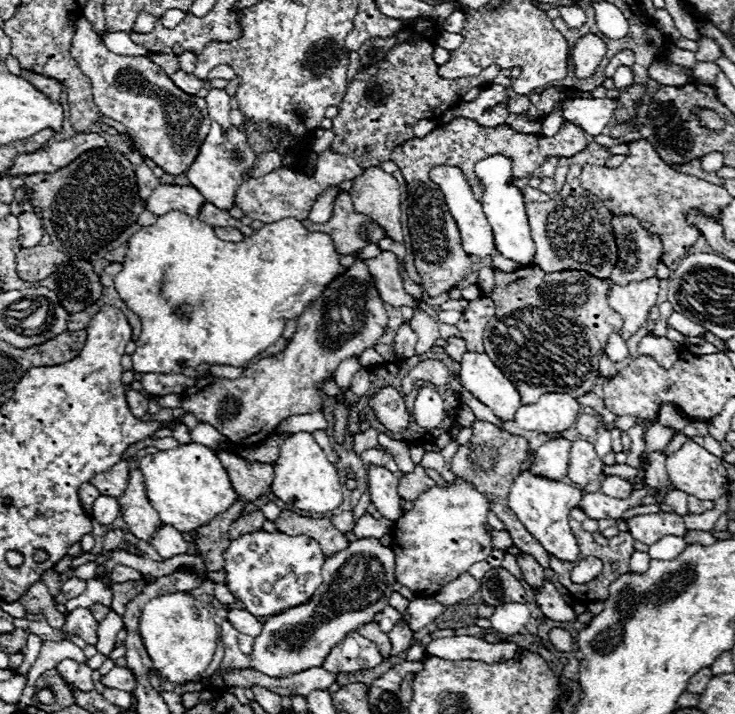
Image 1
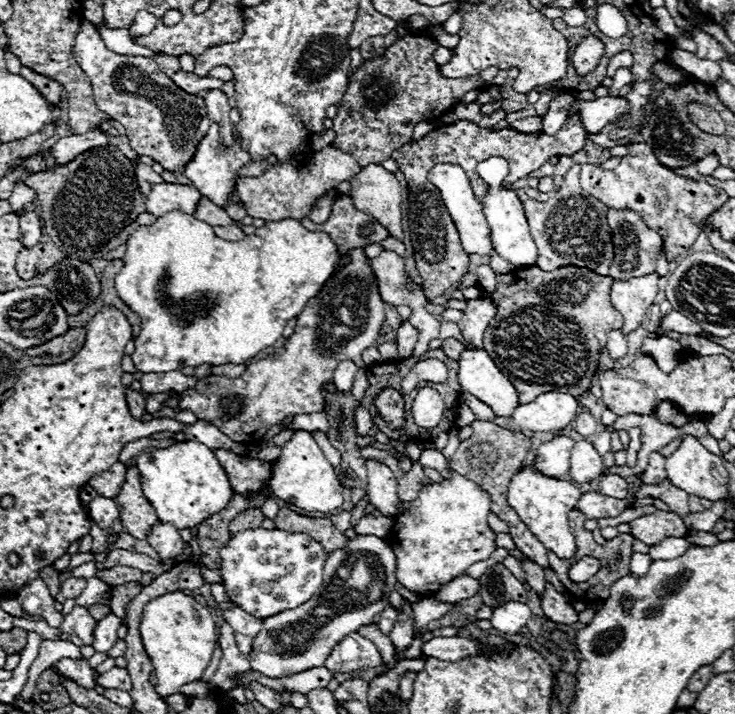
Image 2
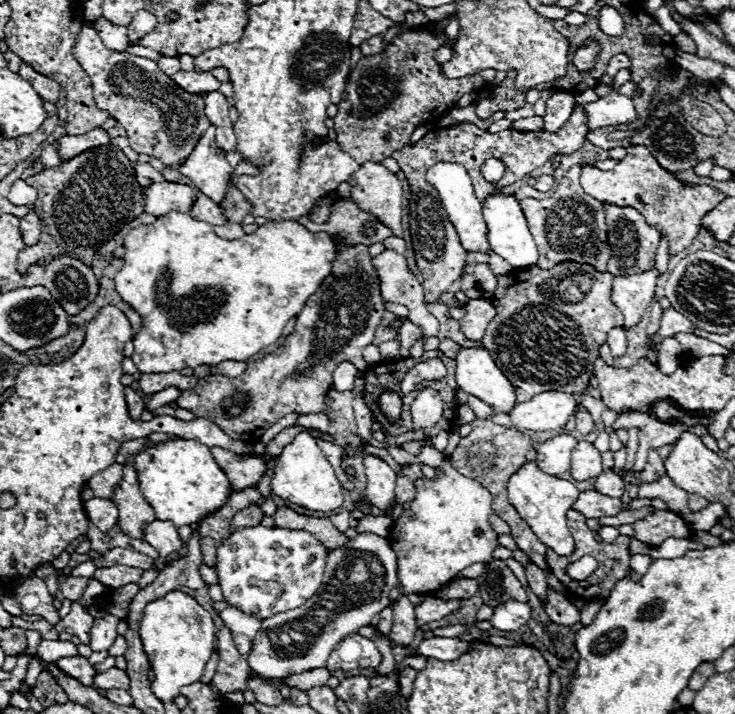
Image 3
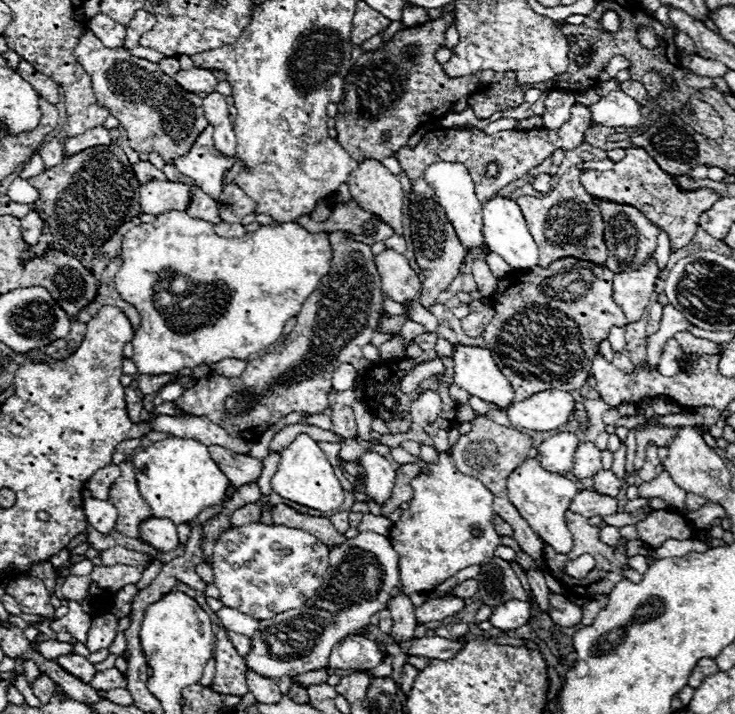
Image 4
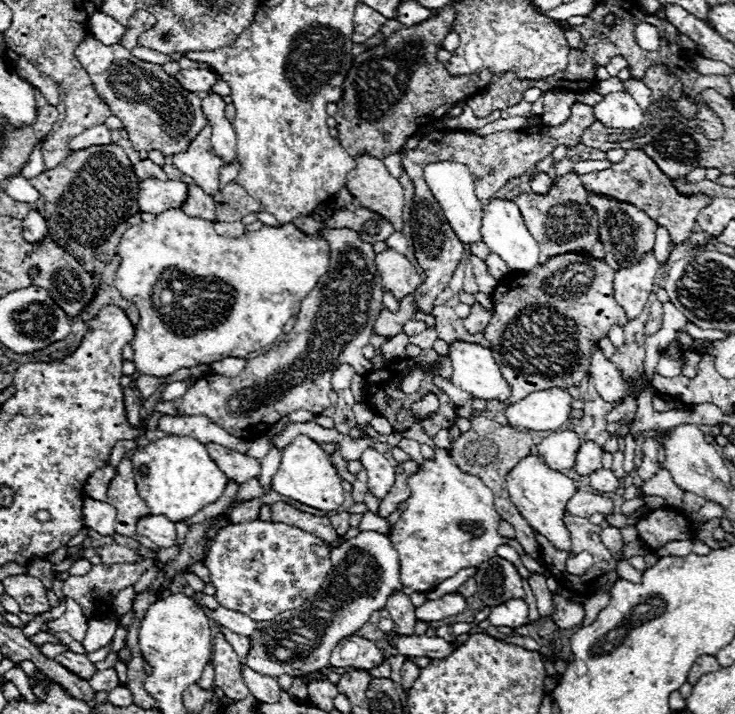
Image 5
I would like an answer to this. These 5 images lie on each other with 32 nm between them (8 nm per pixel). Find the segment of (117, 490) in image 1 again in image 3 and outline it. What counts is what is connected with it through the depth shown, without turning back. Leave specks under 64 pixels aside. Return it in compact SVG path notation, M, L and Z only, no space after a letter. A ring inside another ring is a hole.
M112 464L106 470L102 470L96 476L92 476L88 480L88 486L94 490L94 494L98 498L112 498L116 486L122 480L122 474L124 474L124 466L122 464Z

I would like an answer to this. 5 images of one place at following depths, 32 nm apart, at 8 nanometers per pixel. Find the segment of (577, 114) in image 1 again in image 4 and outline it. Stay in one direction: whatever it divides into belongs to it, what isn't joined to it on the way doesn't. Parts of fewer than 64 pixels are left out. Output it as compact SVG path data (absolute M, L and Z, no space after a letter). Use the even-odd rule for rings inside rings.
M616 90L602 96L596 104L588 106L592 112L592 126L636 126L640 122L640 112L636 100L628 94Z

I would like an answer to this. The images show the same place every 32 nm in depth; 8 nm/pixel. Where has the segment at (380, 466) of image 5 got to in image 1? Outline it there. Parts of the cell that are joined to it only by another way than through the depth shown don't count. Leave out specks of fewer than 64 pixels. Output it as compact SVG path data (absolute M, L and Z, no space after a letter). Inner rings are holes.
M372 466L368 472L368 486L372 504L378 508L378 512L388 520L398 522L404 516L398 496L398 478L386 468Z

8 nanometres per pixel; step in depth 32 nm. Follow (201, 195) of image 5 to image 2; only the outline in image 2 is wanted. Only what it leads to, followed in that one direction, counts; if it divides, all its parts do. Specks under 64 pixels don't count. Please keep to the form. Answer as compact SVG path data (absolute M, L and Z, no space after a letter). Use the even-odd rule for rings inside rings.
M202 198L202 202L198 204L198 210L196 210L194 216L196 216L198 220L208 222L210 226L214 226L214 224L238 224L238 226L240 226L240 222L232 220L222 208L218 208L216 204L212 204L208 198Z

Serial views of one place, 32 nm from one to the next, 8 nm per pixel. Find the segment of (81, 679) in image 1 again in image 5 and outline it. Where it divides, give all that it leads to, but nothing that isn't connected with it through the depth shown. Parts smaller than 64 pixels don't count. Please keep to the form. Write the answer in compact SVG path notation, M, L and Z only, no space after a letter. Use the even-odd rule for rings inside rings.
M64 652L60 656L56 656L54 660L58 660L62 666L70 668L70 672L74 672L76 676L82 676L82 680L90 680L90 676L94 676L96 668L94 664L88 660L88 656L84 654L74 654L74 652Z

